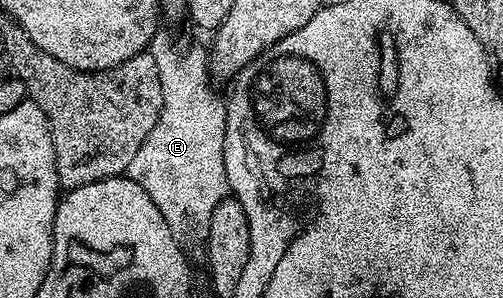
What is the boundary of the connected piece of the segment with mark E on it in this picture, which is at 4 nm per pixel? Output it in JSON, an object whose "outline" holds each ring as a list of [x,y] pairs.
{"outline":[[[159,30],[150,42],[149,50],[157,62],[157,74],[161,74],[163,109],[153,130],[149,130],[149,138],[141,142],[141,150],[133,154],[133,162],[129,162],[125,175],[128,180],[137,182],[137,186],[141,186],[141,190],[145,190],[149,198],[153,198],[153,206],[161,210],[161,218],[169,222],[176,236],[186,238],[190,232],[203,234],[206,233],[213,210],[217,210],[217,206],[229,192],[225,174],[227,106],[224,97],[215,93],[216,85],[213,83],[206,47],[198,48],[191,44],[186,48],[183,44],[175,44],[169,33]]]}

